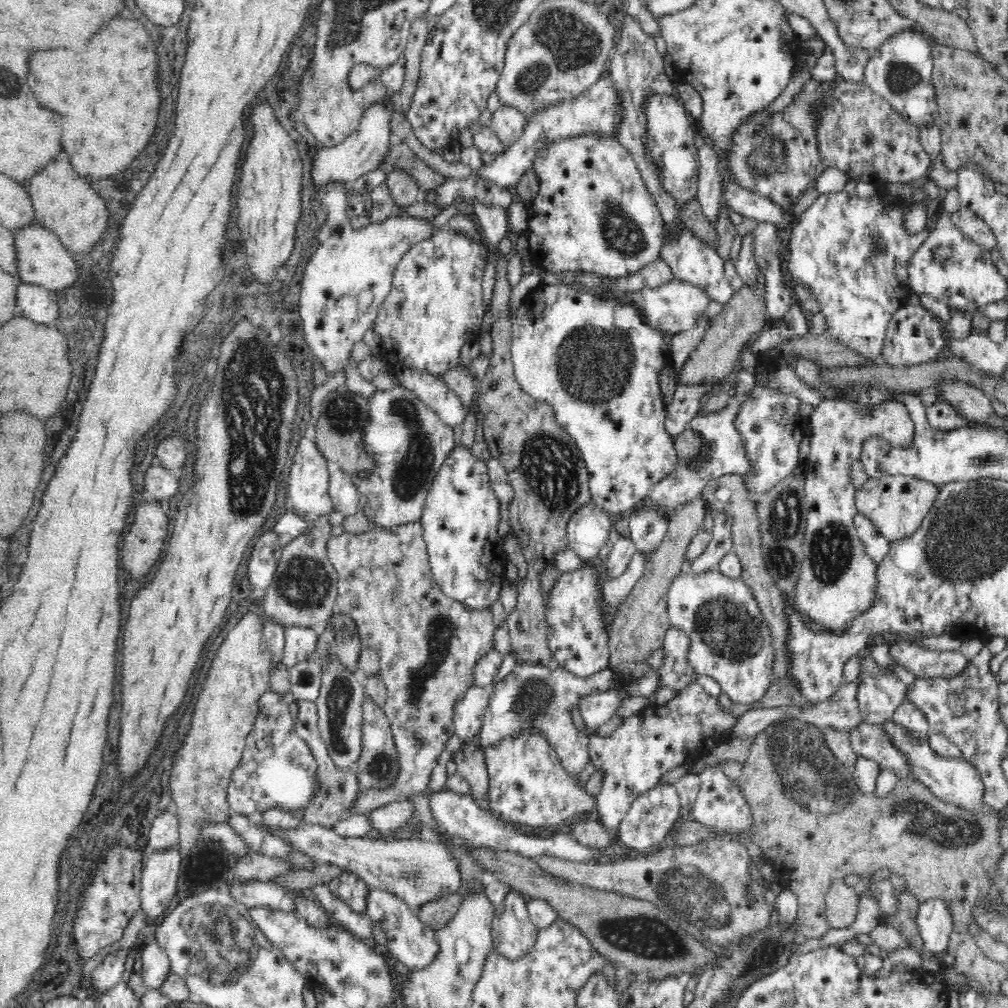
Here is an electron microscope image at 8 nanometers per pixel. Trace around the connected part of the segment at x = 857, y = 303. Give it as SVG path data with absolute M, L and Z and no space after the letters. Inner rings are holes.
M845 188L840 192L820 192L811 206L790 223L788 251L781 258L791 279L808 287L821 304L827 320L826 333L867 356L880 357L890 318L902 306L902 298L906 298L909 260L927 236L926 229L912 236L904 231L900 217L902 199L890 194L875 194L867 199L853 197Z

